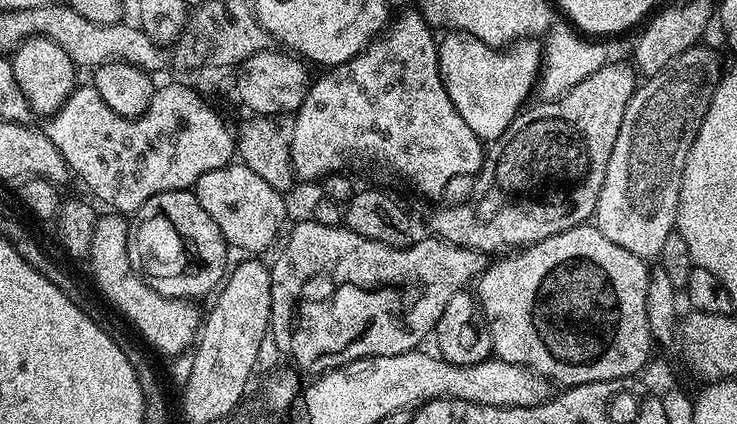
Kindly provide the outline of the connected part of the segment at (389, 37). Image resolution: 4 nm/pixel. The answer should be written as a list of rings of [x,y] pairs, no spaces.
[[[404,10],[399,13],[400,16],[387,25],[386,34],[381,35],[379,39],[368,45],[358,53],[354,58],[350,58],[344,64],[338,64],[327,69],[325,76],[320,76],[311,81],[308,86],[308,93],[303,104],[296,109],[292,128],[290,127],[290,143],[292,145],[292,170],[297,177],[304,180],[323,181],[324,177],[333,175],[337,170],[344,170],[348,160],[373,160],[376,164],[385,164],[388,168],[396,168],[396,172],[404,180],[409,180],[418,191],[424,196],[443,197],[446,190],[446,182],[450,178],[459,176],[475,177],[480,169],[484,167],[484,158],[486,148],[482,141],[476,137],[474,130],[462,122],[462,114],[454,110],[454,102],[450,102],[450,94],[446,94],[446,86],[440,77],[440,67],[438,66],[438,40],[434,35],[434,29],[424,15],[419,10]]]

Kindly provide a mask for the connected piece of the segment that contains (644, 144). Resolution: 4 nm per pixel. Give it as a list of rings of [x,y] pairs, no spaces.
[[[697,46],[678,54],[678,58],[674,58],[674,62],[666,65],[658,75],[647,77],[637,87],[626,106],[622,130],[618,130],[618,142],[614,142],[614,154],[610,154],[610,166],[606,166],[606,178],[596,203],[594,223],[599,232],[614,242],[614,246],[622,246],[622,250],[630,250],[630,254],[641,258],[659,257],[662,242],[666,242],[675,229],[686,158],[706,118],[714,90],[720,84],[720,60],[714,49],[704,47]]]

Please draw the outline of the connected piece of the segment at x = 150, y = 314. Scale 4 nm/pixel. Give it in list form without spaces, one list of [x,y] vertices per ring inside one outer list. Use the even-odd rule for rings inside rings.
[[[120,214],[109,215],[101,215],[97,219],[94,238],[88,251],[90,261],[92,260],[92,276],[100,287],[99,295],[133,329],[136,327],[140,331],[139,339],[145,345],[148,343],[150,347],[157,348],[164,356],[180,356],[184,351],[187,353],[198,339],[202,312],[195,308],[197,305],[191,300],[175,300],[152,289],[147,279],[132,266],[130,228],[129,225],[124,225],[125,217]]]

